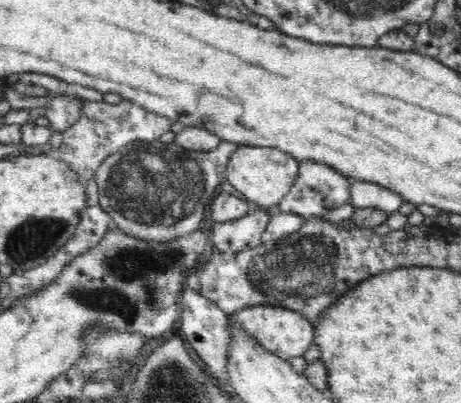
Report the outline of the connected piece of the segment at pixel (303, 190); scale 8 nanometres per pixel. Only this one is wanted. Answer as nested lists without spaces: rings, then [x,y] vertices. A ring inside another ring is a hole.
[[[306,160],[299,161],[299,163],[299,175],[295,178],[286,196],[280,200],[277,211],[294,213],[308,220],[314,216],[324,216],[327,212],[348,204],[350,179],[324,164]]]

